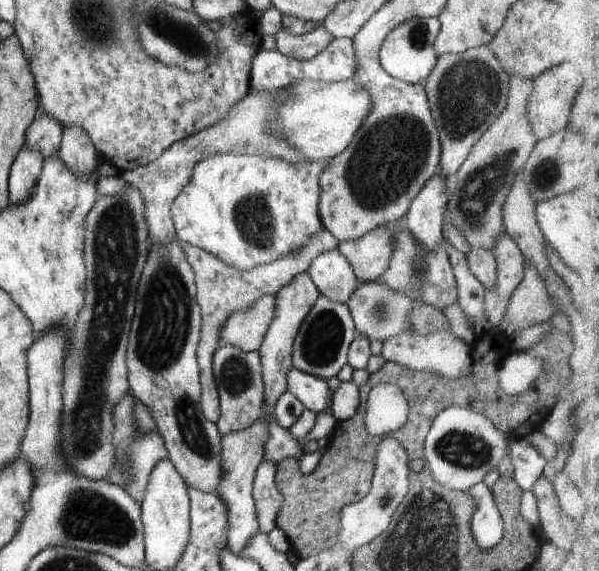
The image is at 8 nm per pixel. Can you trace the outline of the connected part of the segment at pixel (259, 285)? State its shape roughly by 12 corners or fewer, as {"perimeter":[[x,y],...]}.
{"perimeter":[[323,228],[249,271],[183,241],[201,308],[201,407],[217,423],[213,375],[230,315],[276,295],[339,240]]}

